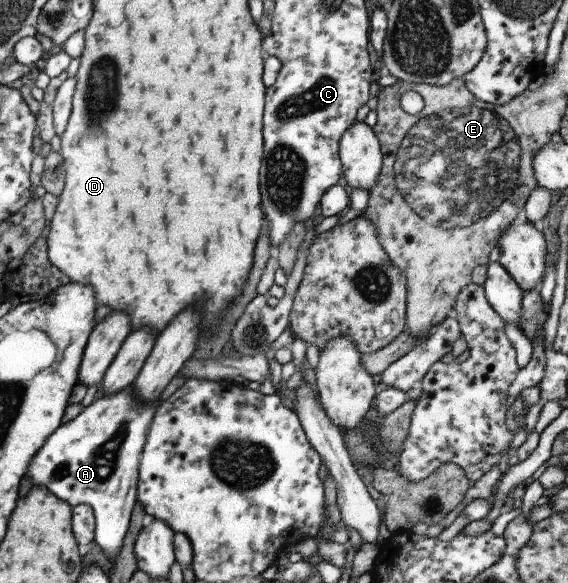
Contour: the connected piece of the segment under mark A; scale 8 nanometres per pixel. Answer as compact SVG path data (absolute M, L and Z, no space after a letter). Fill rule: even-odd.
M131 385L123 388L123 390L119 390L119 392L115 392L115 394L101 396L101 398L95 400L95 402L89 404L86 408L82 408L81 412L79 412L75 418L69 420L69 422L65 424L61 424L50 436L47 436L45 442L41 444L41 448L35 452L34 456L31 456L31 460L29 460L27 468L25 468L24 477L31 482L32 486L47 488L48 492L51 492L51 494L59 498L59 500L67 502L70 507L85 504L91 508L94 518L92 541L99 550L103 550L103 556L109 560L109 564L115 564L115 560L117 560L117 556L119 556L119 550L121 550L123 546L123 540L127 534L127 530L130 527L131 512L136 504L136 485L141 448L143 448L143 444L145 443L147 428L149 428L149 424L151 424L151 418L153 418L153 414L155 414L157 404L160 404L160 400L151 402L151 404L141 404L141 402L137 402L137 400L131 396Z

